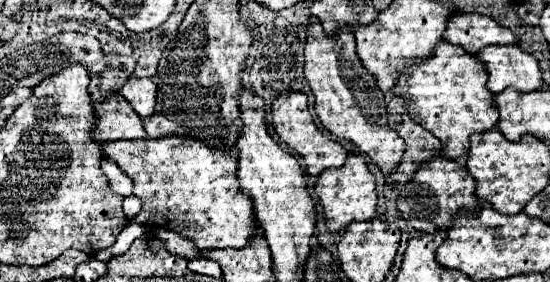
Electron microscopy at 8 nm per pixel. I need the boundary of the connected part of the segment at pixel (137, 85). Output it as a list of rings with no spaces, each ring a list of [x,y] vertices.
[[[129,79],[119,91],[139,117],[149,117],[155,111],[155,93],[157,85],[151,79]]]

